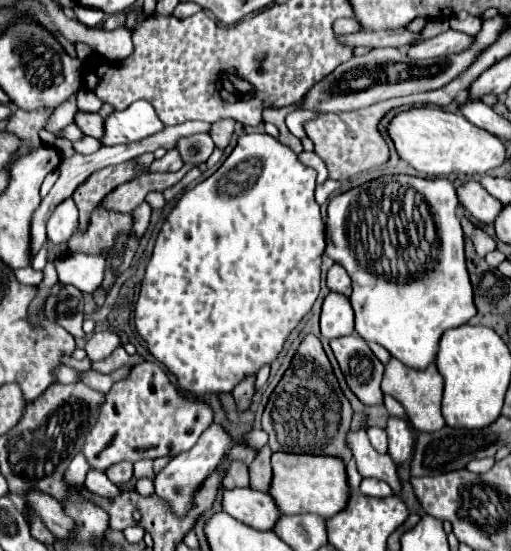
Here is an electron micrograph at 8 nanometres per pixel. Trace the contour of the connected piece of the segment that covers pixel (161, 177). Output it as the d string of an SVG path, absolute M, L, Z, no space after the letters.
M186 164L182 166L178 172L166 172L166 174L146 174L146 176L140 176L138 180L130 180L130 182L124 182L120 184L118 188L114 188L104 200L102 200L102 206L106 210L112 210L112 212L132 212L136 206L140 206L144 202L144 196L150 192L150 190L166 190L170 186L174 186L194 164Z

